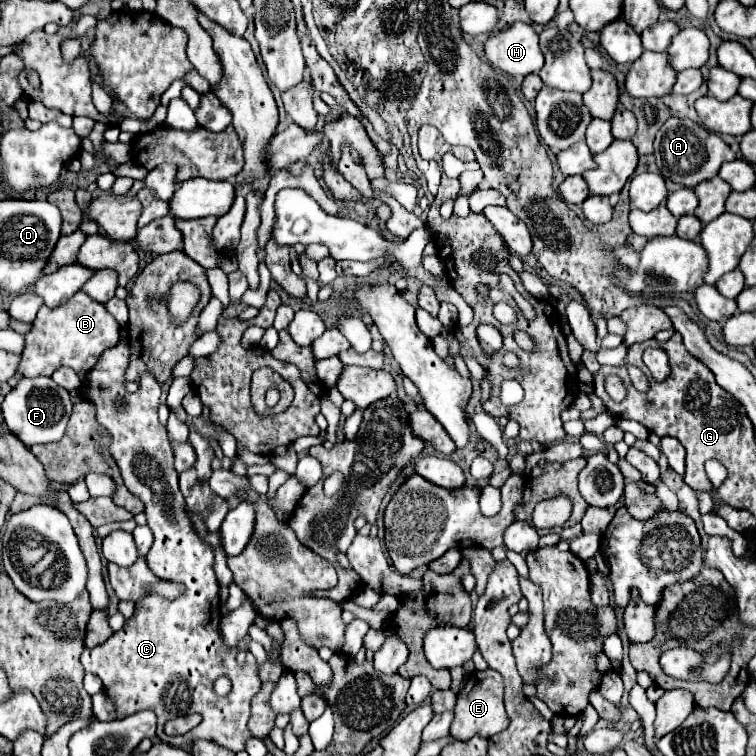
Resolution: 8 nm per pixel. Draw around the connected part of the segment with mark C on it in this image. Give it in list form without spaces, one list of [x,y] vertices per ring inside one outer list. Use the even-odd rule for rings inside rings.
[[[120,341],[116,347],[106,349],[100,355],[100,361],[88,371],[86,379],[80,385],[80,395],[96,405],[96,421],[110,433],[110,455],[114,457],[116,465],[122,471],[122,477],[126,479],[126,487],[138,495],[144,505],[146,505],[146,517],[148,517],[148,527],[154,533],[154,543],[146,555],[148,567],[154,571],[156,577],[166,579],[166,581],[176,581],[186,587],[184,595],[180,595],[176,601],[166,601],[158,595],[148,595],[140,603],[136,603],[136,613],[124,623],[124,627],[108,637],[104,643],[84,649],[82,653],[82,665],[88,673],[94,673],[102,679],[104,691],[108,697],[116,699],[118,707],[118,719],[134,715],[142,709],[152,709],[158,717],[158,731],[156,735],[160,741],[174,745],[174,747],[190,747],[192,741],[196,739],[210,739],[216,741],[218,745],[224,745],[226,749],[238,753],[244,749],[246,741],[252,739],[252,733],[248,729],[248,717],[250,717],[250,699],[260,691],[260,679],[258,679],[258,663],[254,657],[246,657],[246,665],[240,667],[236,663],[236,655],[232,649],[222,645],[220,633],[218,633],[218,623],[220,623],[220,599],[218,599],[218,581],[212,569],[214,555],[212,549],[200,541],[196,535],[188,515],[184,513],[184,497],[178,489],[178,473],[174,469],[174,455],[172,447],[166,435],[164,425],[158,421],[158,397],[152,397],[152,393],[144,395],[146,391],[138,393],[128,393],[124,383],[126,383],[126,369],[130,363],[130,347],[126,341]],[[116,397],[124,397],[130,403],[130,409],[124,413],[118,413],[112,405]],[[226,675],[232,681],[232,691],[226,697],[216,697],[212,691],[212,683],[220,677]],[[186,713],[200,713],[202,723],[196,725],[192,731],[188,731],[182,737],[168,737],[162,731],[162,725],[168,719],[186,715]]]

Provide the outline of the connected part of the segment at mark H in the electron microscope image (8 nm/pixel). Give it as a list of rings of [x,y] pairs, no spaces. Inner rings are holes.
[[[514,23],[504,31],[492,33],[484,41],[484,53],[494,69],[512,77],[538,73],[544,65],[538,35],[526,23]]]

